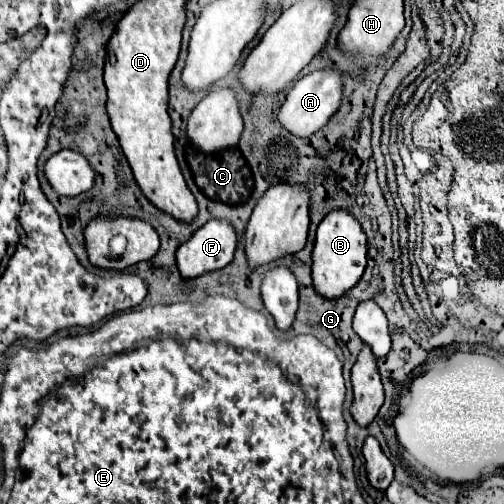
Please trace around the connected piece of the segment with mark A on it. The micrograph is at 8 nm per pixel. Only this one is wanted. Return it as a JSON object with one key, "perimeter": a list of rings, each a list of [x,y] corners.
{"perimeter":[[[318,69],[294,83],[294,87],[288,91],[284,105],[280,107],[278,119],[280,123],[292,131],[292,135],[308,137],[316,131],[320,131],[330,117],[340,109],[342,101],[342,71],[340,69]]]}

